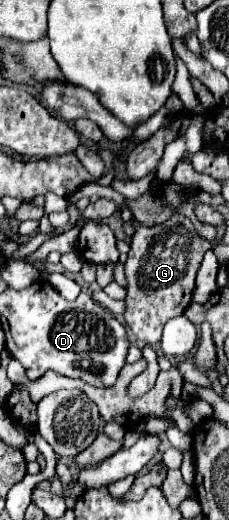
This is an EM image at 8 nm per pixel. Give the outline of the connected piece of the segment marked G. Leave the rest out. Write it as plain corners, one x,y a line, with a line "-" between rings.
174,216
162,226
146,228
134,220
136,234
130,242
130,254
126,260
126,278
128,278
128,296
126,296
126,324
134,336
150,346
158,346
160,332
170,318
184,314
192,302
194,280
202,256
212,244
204,242
192,222
184,216

